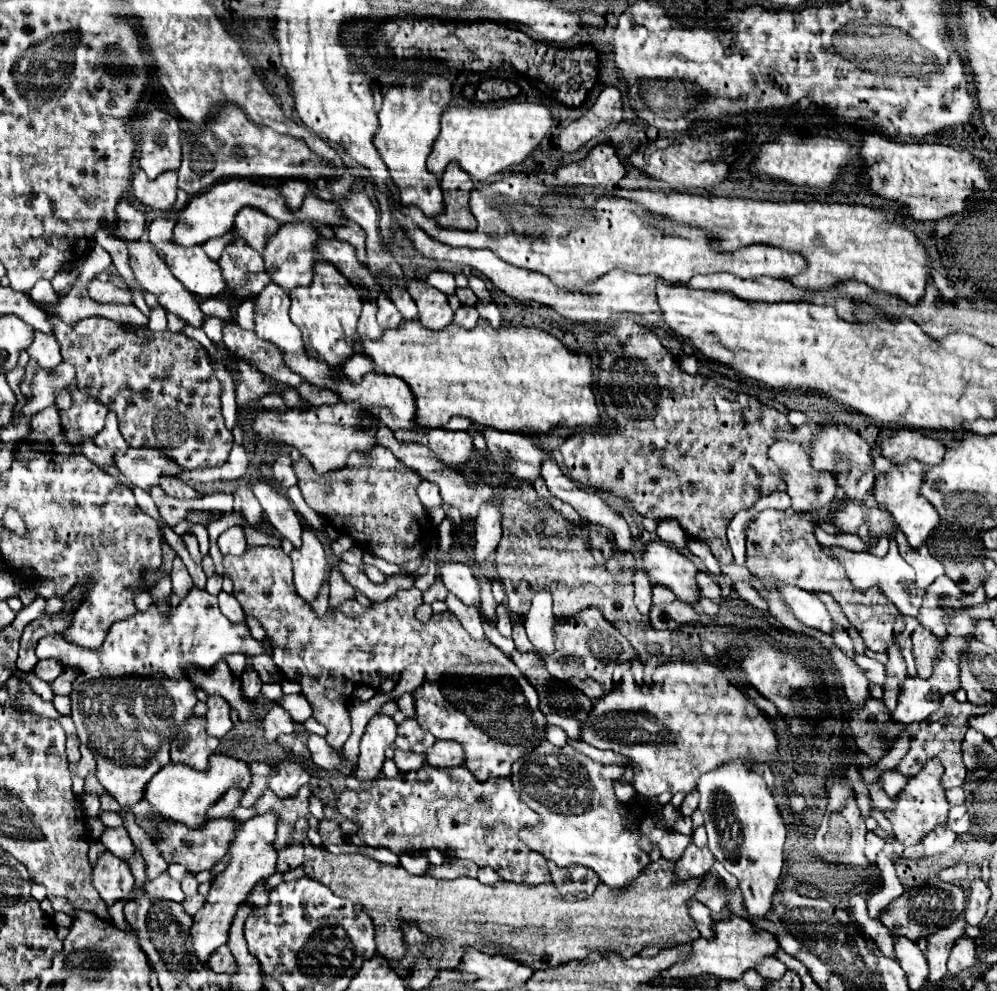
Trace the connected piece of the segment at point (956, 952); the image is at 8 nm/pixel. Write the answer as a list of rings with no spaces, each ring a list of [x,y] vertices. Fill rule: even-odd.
[[[967,936],[957,940],[957,944],[951,950],[947,968],[971,968],[971,970],[975,970],[979,964],[981,964],[981,960],[977,956],[977,944]]]

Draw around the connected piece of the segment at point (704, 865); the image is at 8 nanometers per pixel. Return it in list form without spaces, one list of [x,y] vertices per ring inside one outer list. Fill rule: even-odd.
[[[693,842],[687,846],[687,850],[683,852],[683,856],[677,860],[675,872],[679,878],[693,878],[693,876],[703,876],[707,874],[713,864],[715,864],[715,856],[711,850],[705,848],[697,848]]]

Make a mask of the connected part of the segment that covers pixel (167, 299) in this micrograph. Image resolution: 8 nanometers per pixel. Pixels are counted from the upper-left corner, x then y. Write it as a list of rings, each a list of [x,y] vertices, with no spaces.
[[[139,242],[129,246],[129,260],[131,260],[131,268],[135,272],[135,278],[141,282],[141,286],[147,290],[147,292],[153,292],[157,298],[159,298],[159,304],[173,312],[175,316],[179,316],[185,324],[189,326],[195,326],[195,328],[201,328],[203,322],[205,322],[205,314],[199,310],[199,302],[195,300],[195,296],[183,288],[183,284],[169,272],[167,264],[163,262],[163,258],[159,258],[159,254],[151,248],[151,246],[141,246]]]

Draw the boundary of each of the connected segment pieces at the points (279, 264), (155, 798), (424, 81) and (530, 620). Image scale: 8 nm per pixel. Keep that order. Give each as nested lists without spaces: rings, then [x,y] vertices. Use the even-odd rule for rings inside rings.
[[[309,222],[281,224],[279,230],[277,230],[277,234],[273,234],[267,240],[267,248],[263,252],[265,272],[269,274],[271,282],[279,284],[285,290],[293,290],[297,286],[309,286],[315,262],[321,256],[317,252],[317,242],[319,240],[321,240],[321,232],[315,226],[311,226]]]
[[[211,754],[209,768],[205,772],[193,770],[187,764],[169,762],[147,784],[147,788],[143,792],[143,798],[153,808],[157,808],[157,812],[161,812],[165,818],[175,820],[175,822],[183,822],[189,828],[197,828],[199,824],[203,824],[207,808],[215,800],[219,800],[229,788],[247,790],[249,782],[251,782],[251,774],[249,774],[249,766],[245,762],[241,762],[241,760],[233,758],[233,756],[227,756],[227,754]]]
[[[405,74],[387,94],[383,96],[383,108],[379,112],[379,130],[373,138],[389,174],[399,188],[401,206],[417,206],[425,216],[437,218],[445,212],[443,192],[439,180],[425,168],[425,160],[431,152],[433,140],[439,132],[439,116],[451,100],[451,82],[441,78],[419,78]]]
[[[537,592],[531,604],[531,610],[525,614],[523,628],[527,632],[527,638],[535,646],[535,650],[553,654],[555,648],[555,618],[551,612],[551,594],[549,592]]]

